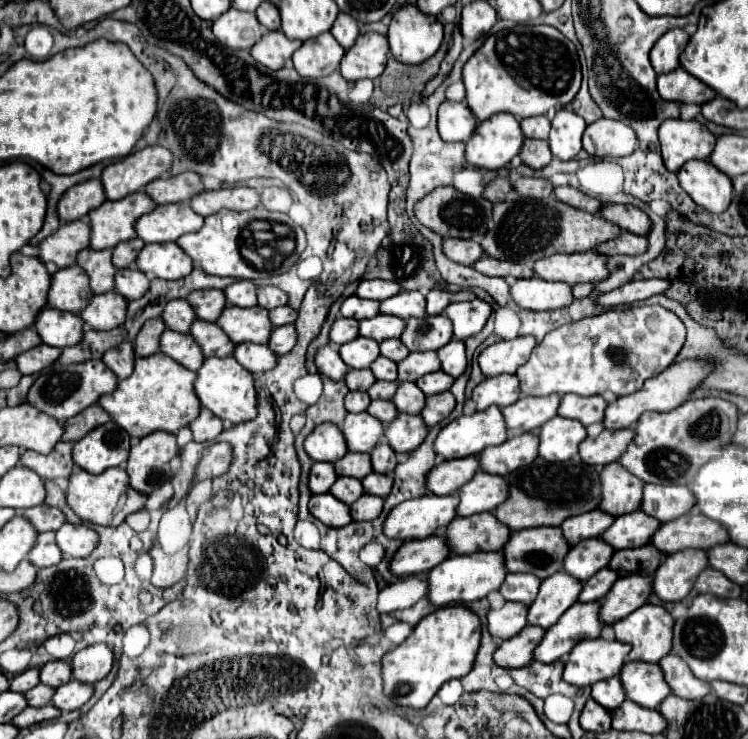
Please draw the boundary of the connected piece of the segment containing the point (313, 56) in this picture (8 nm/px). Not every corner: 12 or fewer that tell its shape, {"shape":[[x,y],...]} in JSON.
{"shape":[[332,33],[304,41],[292,55],[302,77],[324,77],[338,69],[344,47]]}

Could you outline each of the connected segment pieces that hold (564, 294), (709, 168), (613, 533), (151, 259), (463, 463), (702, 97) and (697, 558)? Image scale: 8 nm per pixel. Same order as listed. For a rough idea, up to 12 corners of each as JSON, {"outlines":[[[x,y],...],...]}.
{"outlines":[[[540,277],[518,279],[510,297],[530,311],[574,301],[570,285]],[[710,161],[678,169],[682,189],[704,209],[722,213],[732,181]],[[644,511],[616,517],[602,533],[614,549],[648,545],[660,529]],[[148,243],[136,265],[150,279],[180,279],[194,267],[176,243]],[[478,455],[448,459],[428,473],[426,489],[452,495],[478,471]],[[684,69],[658,75],[666,101],[704,105],[716,97]],[[706,551],[666,555],[654,573],[662,601],[682,601],[708,567]]]}

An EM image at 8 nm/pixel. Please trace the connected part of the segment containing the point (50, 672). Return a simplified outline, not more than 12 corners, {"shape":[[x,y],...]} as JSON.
{"shape":[[50,661],[40,669],[44,685],[60,687],[72,679],[68,661]]}

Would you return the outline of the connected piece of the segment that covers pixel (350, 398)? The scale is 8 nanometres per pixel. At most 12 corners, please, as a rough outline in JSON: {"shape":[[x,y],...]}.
{"shape":[[350,391],[344,399],[352,413],[366,411],[372,399],[368,393]]}

